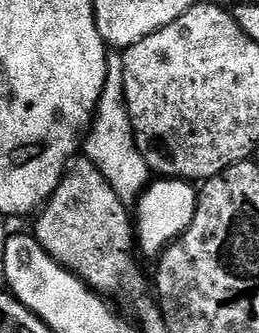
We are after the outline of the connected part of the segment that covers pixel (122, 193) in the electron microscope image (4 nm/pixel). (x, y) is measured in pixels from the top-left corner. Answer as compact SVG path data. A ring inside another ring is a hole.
M110 54L108 60L109 68L103 85L103 93L97 102L97 112L93 114L93 124L89 127L83 140L83 155L84 158L93 162L95 169L99 169L99 173L103 173L103 177L107 177L107 185L111 185L111 189L115 189L119 198L136 201L149 186L151 172L147 161L143 161L143 153L139 153L133 140L133 130L125 104L121 55Z

